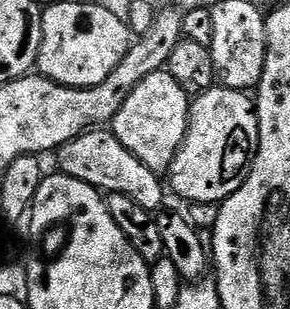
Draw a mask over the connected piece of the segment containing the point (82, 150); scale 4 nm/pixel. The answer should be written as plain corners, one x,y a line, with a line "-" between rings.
94,127
87,133
80,133
56,150
56,157
56,168
60,172
71,175
71,179
83,179
83,183
100,189
102,194
127,195
127,199
135,199
139,207
150,211
162,208
161,200
167,194
162,178
153,173
151,167
139,163
139,159
135,159
135,155
131,155
131,151
127,151
127,147
123,147
123,143
119,143
117,136
108,128

